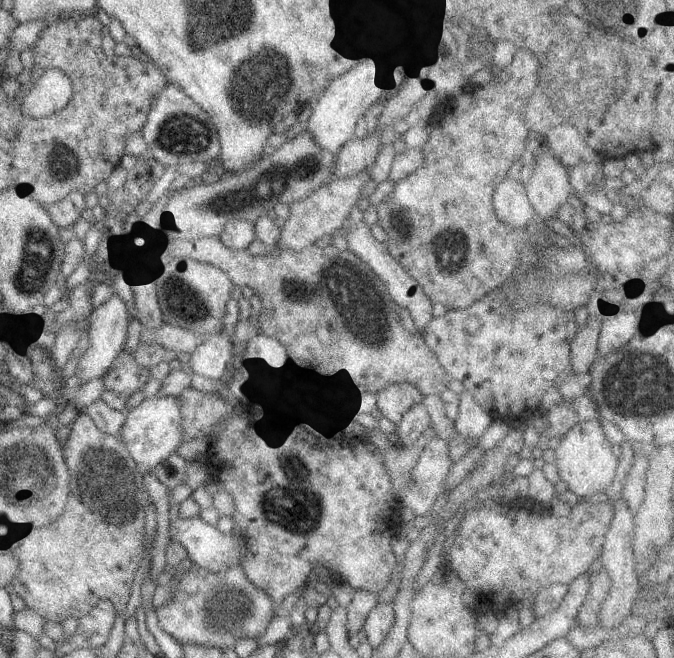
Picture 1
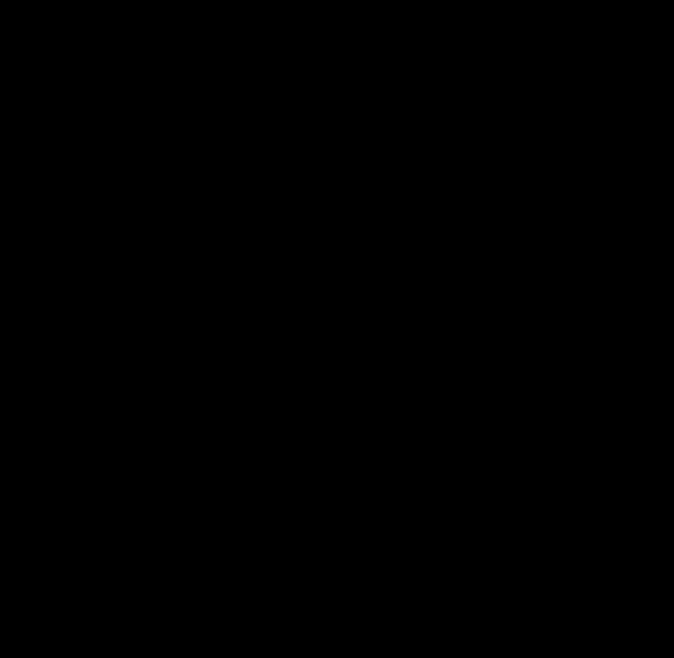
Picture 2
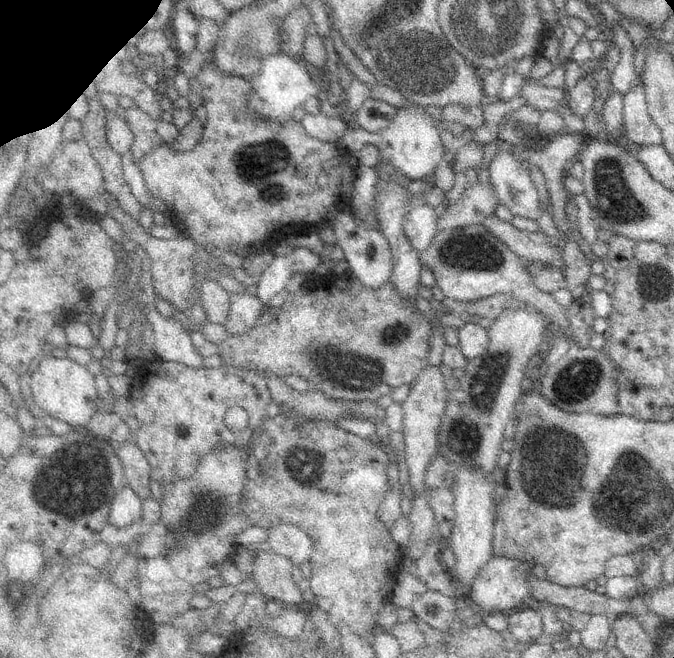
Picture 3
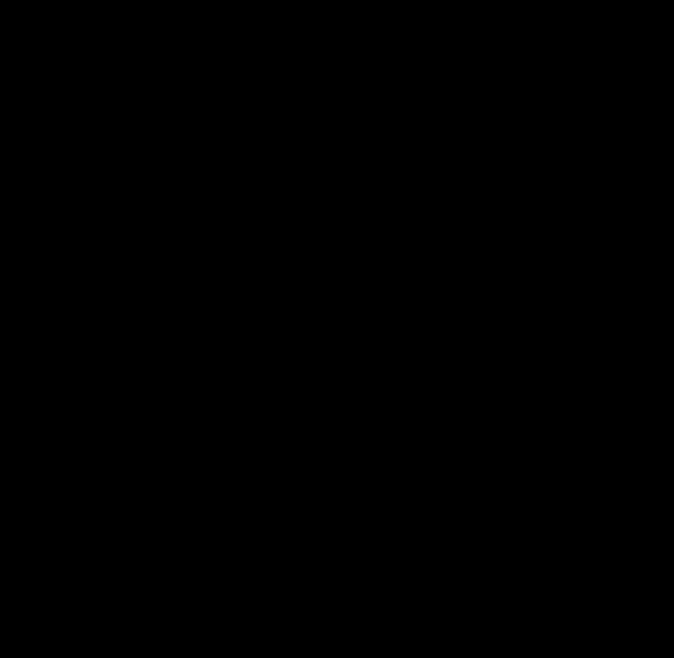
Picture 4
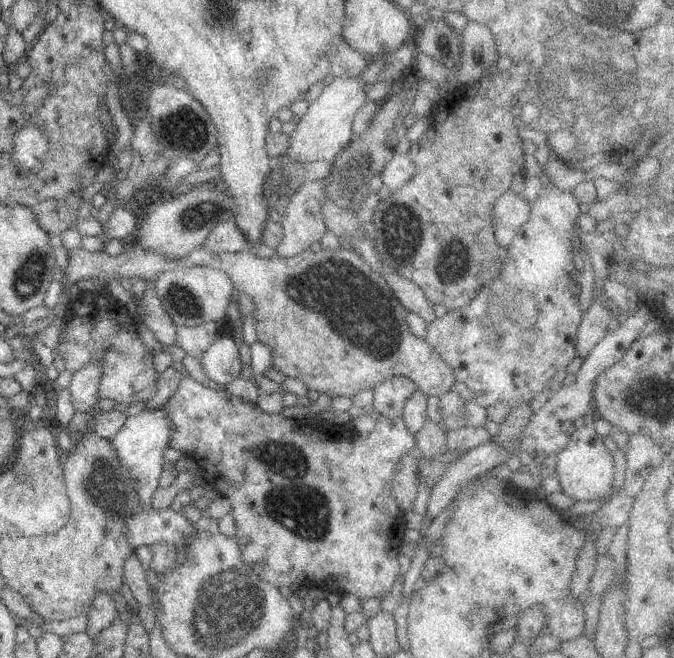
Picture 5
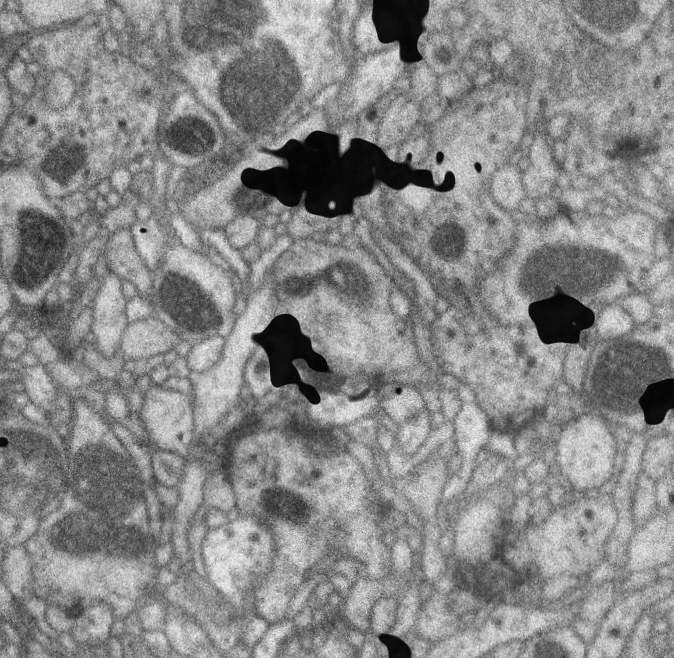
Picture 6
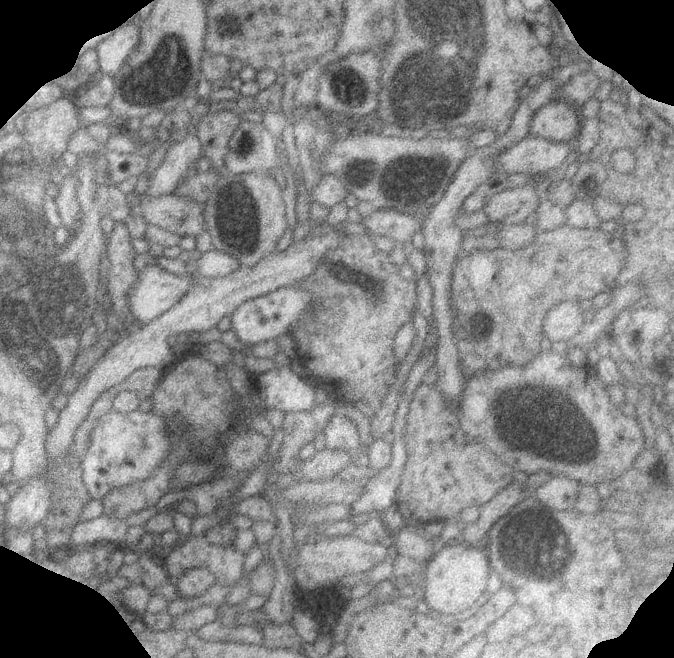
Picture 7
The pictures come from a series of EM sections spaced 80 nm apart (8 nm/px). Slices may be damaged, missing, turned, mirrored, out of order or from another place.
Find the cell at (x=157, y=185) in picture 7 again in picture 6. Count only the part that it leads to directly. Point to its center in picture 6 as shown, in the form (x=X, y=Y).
(x=108, y=320)

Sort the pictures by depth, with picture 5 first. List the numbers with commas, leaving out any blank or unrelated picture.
5, 1, 3, 6, 7

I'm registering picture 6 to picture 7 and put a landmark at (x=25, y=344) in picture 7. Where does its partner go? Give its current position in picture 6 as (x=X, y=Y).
(x=104, y=537)

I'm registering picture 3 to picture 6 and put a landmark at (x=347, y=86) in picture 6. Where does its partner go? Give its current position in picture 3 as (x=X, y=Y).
(x=485, y=522)

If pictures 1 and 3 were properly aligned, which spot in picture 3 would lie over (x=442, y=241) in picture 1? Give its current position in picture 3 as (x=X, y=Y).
(x=313, y=464)

